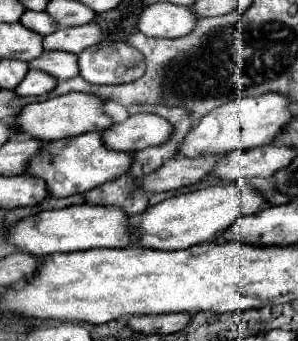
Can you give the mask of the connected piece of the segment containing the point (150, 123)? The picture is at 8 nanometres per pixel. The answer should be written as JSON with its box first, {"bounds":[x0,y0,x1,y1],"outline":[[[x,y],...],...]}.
{"bounds":[101,113,173,151],"outline":[[[137,113],[127,121],[111,125],[101,133],[103,143],[115,151],[139,151],[149,145],[165,143],[173,133],[169,121],[153,113]]]}

